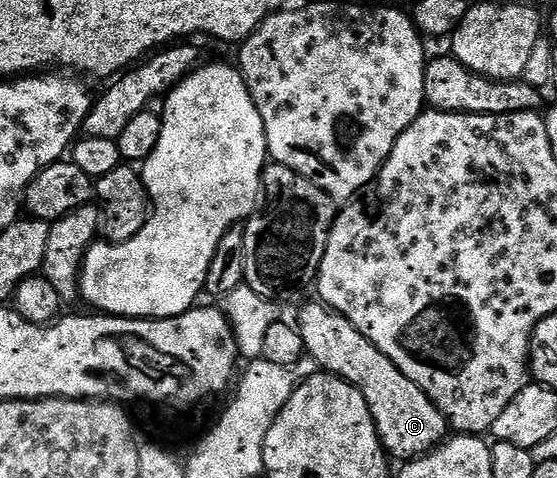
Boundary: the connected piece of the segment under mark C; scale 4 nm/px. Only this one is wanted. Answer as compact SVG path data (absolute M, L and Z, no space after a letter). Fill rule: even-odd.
M321 301L313 302L306 303L299 309L296 320L305 354L317 361L323 372L340 377L348 381L348 385L360 389L364 401L368 401L372 421L387 456L409 461L425 455L427 451L433 451L448 435L446 418L442 416L438 406L424 393L424 389L420 389L420 385L416 385L416 381L408 381L408 377L404 377L404 373L400 373L400 369L396 369L396 365L392 365L392 361L388 361L388 357L384 357L384 353L380 353L380 349L376 349L376 345L372 345L372 341L368 341L364 333L356 329L356 325L352 325L352 321L348 321L343 315L334 314L333 309Z

